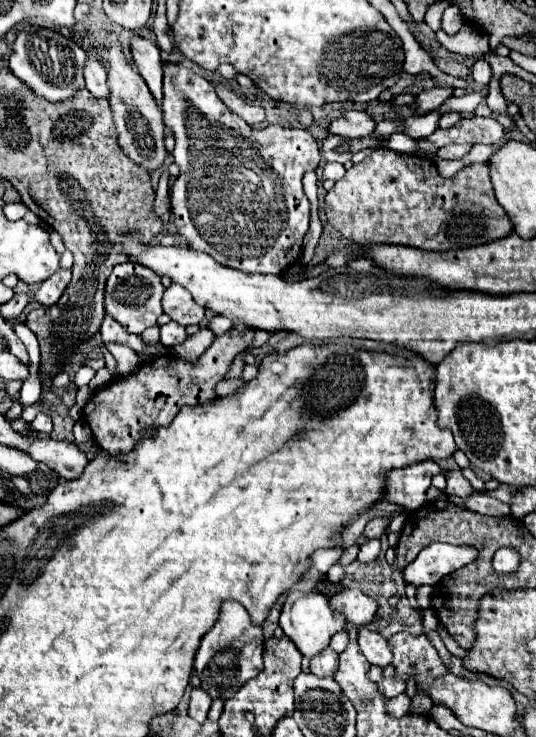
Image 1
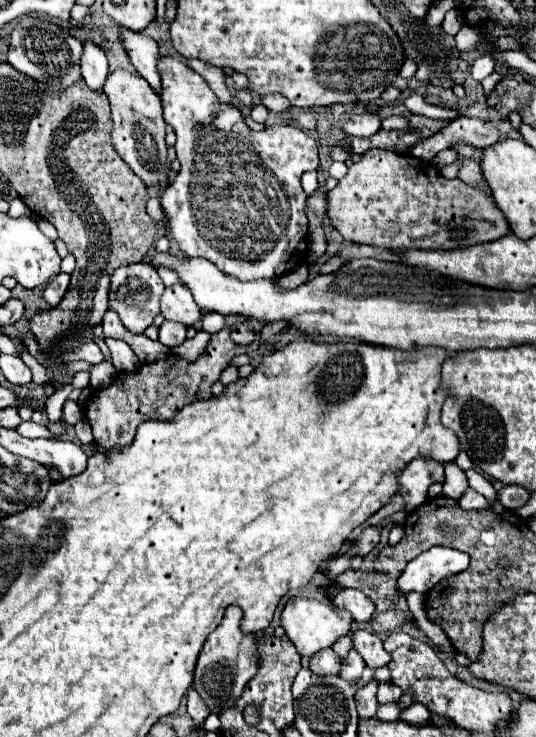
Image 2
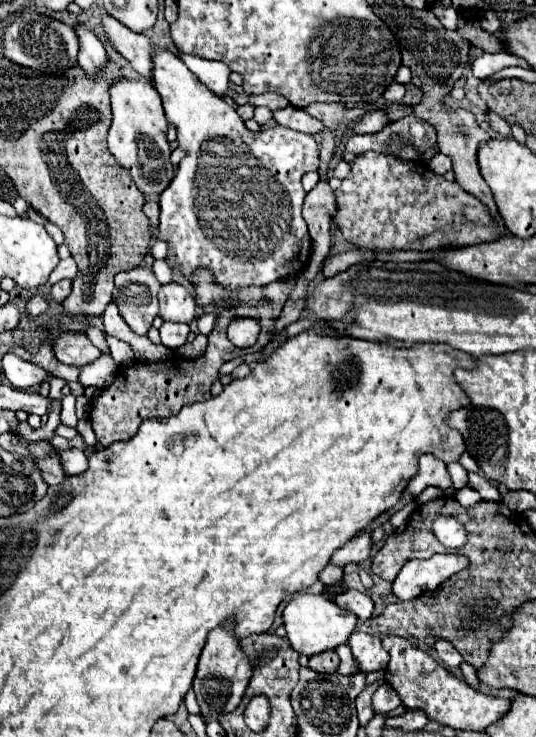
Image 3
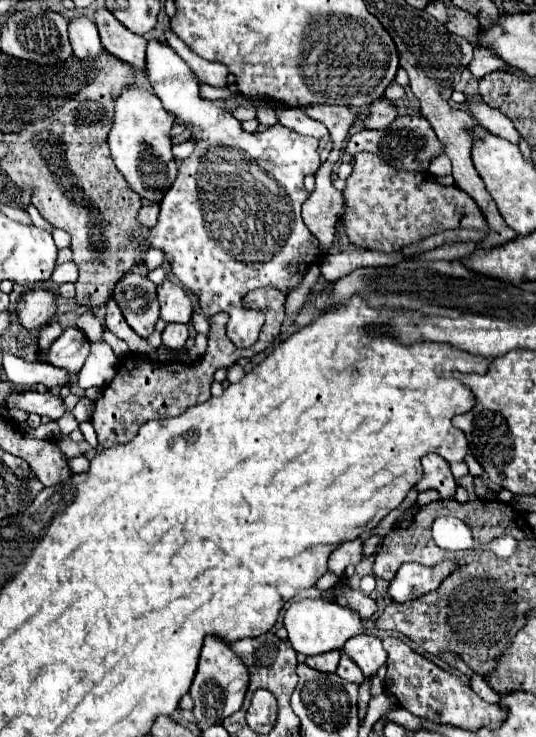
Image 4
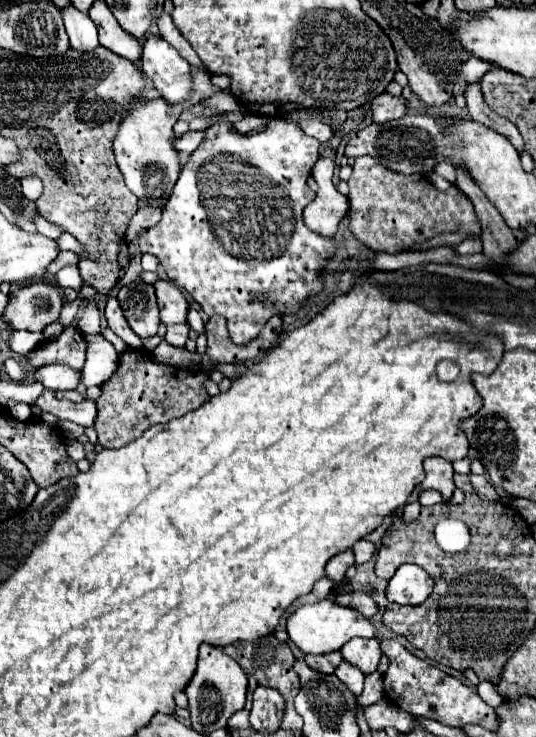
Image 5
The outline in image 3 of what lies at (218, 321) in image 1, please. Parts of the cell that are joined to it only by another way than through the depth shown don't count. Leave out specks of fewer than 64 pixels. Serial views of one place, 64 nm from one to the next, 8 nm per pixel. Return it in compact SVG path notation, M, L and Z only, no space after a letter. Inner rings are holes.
M202 314L202 316L198 316L198 330L202 334L208 336L214 330L214 326L216 326L216 314Z

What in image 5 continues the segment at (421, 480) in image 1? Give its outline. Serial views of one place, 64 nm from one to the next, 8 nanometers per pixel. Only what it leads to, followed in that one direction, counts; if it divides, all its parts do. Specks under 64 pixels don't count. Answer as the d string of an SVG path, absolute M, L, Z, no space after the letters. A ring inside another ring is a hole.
M430 456L424 460L424 466L426 466L426 480L420 484L422 490L438 490L444 500L448 502L452 498L452 492L454 492L454 472L452 472L452 464L444 458L438 458L438 456Z

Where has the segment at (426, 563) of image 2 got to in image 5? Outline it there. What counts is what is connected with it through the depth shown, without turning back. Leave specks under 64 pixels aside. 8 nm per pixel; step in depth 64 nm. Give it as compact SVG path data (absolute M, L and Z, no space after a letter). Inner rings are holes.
M402 564L390 578L386 598L396 604L420 604L432 592L432 576L418 564Z

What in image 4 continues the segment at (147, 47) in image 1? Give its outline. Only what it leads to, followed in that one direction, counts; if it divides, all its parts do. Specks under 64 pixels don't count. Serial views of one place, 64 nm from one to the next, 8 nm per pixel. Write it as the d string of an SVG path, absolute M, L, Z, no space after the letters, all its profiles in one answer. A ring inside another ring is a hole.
M100 6L94 14L94 22L100 30L102 46L114 54L116 58L128 62L132 68L144 70L146 68L146 44L144 36L138 36L126 30L104 6Z

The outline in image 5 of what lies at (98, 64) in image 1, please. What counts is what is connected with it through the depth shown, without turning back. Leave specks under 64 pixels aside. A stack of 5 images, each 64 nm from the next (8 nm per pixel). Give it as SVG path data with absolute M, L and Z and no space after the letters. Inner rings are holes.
M68 6L64 8L62 18L70 36L70 46L76 48L76 52L92 52L96 50L96 46L100 46L96 24L90 20L88 14L82 14L74 6Z

